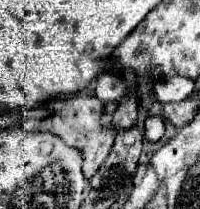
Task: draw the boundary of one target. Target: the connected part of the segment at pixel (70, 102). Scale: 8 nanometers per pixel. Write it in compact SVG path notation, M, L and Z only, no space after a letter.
M68 96L57 98L45 106L39 106L31 112L31 118L27 116L23 122L23 130L25 132L51 132L55 136L59 136L67 146L73 146L77 150L81 150L83 156L83 174L87 180L91 180L97 170L105 164L111 148L113 148L113 140L117 136L117 130L113 128L113 124L109 126L101 126L101 114L103 114L105 104L96 96Z

